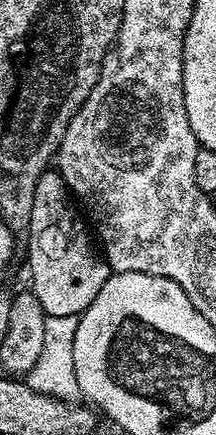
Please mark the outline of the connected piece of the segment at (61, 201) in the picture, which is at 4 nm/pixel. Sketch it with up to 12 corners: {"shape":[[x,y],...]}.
{"shape":[[60,173],[37,183],[29,289],[82,315],[113,272]]}

